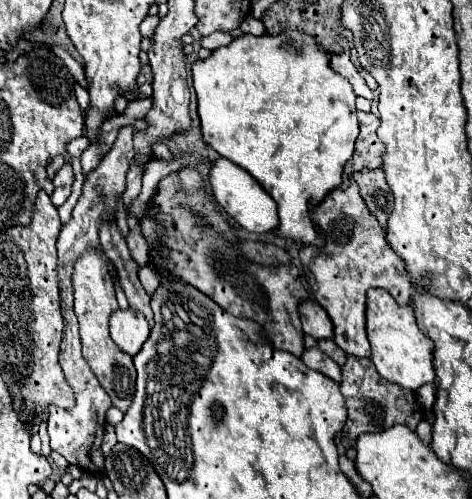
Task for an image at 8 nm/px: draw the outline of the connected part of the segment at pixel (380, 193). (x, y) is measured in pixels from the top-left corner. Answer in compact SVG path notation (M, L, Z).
M376 168L376 170L360 170L352 176L360 188L360 196L364 198L370 214L376 216L376 220L380 222L382 228L386 228L388 216L392 212L392 190L386 182L384 170Z

